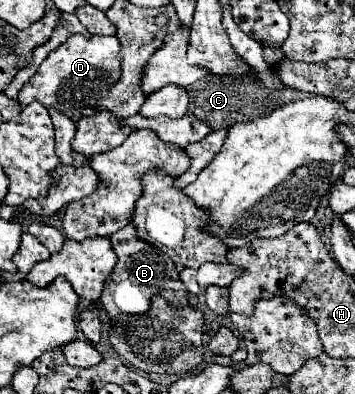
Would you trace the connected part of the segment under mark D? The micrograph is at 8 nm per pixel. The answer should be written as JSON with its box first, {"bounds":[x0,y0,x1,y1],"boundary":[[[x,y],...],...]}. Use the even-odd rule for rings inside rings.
{"bounds":[16,34,120,114],"boundary":[[[82,34],[70,36],[60,48],[48,54],[40,64],[38,72],[22,86],[16,100],[20,106],[38,100],[46,108],[56,108],[64,114],[72,110],[82,110],[84,106],[94,106],[100,98],[108,96],[108,90],[120,78],[120,42],[116,36],[90,36],[86,40]]]}

